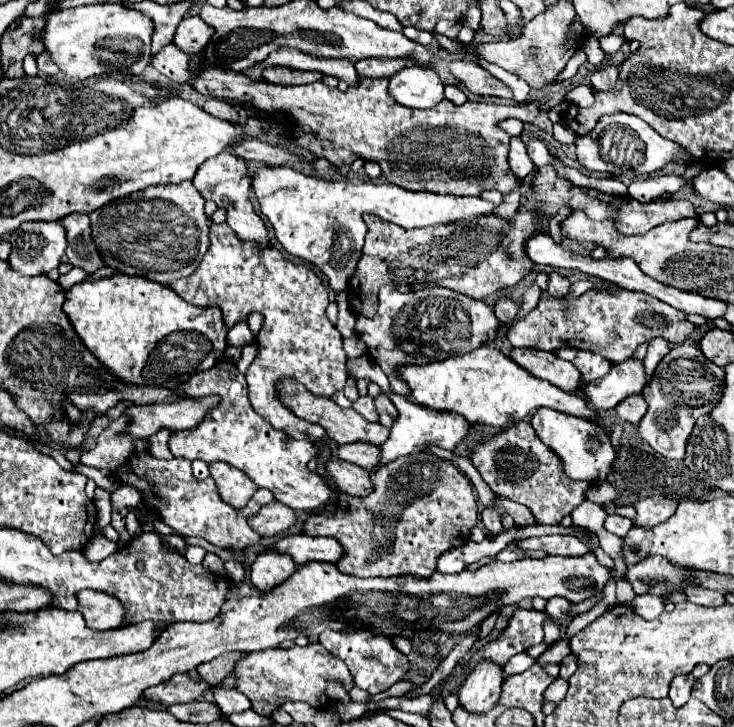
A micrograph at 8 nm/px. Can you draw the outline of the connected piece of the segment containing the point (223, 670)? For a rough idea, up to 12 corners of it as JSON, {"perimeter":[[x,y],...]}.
{"perimeter":[[224,654],[202,664],[200,678],[218,686],[242,654]]}

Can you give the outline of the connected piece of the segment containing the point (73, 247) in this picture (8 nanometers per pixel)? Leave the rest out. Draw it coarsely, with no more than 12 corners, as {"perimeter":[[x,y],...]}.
{"perimeter":[[88,216],[60,222],[68,238],[70,264],[86,274],[102,266],[92,244]]}

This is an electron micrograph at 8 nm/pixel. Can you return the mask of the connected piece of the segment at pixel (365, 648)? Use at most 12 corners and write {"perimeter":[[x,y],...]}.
{"perimeter":[[322,632],[320,644],[342,658],[354,686],[386,692],[410,660],[374,632]]}

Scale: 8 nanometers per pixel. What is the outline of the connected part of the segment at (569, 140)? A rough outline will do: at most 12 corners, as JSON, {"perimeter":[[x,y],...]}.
{"perimeter":[[564,124],[554,126],[554,138],[560,144],[574,144],[576,134]]}

